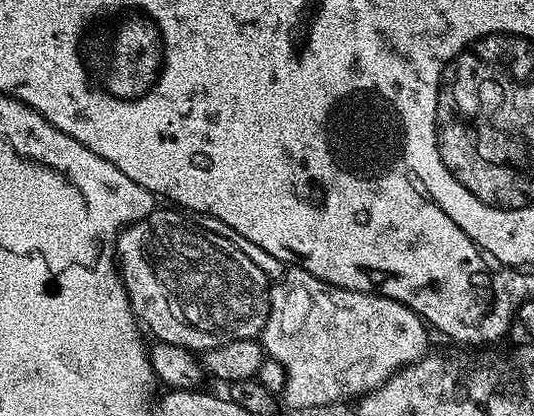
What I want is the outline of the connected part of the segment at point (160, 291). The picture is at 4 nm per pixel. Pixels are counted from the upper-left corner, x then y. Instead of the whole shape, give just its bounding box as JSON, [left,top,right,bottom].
[115,207,271,351]

